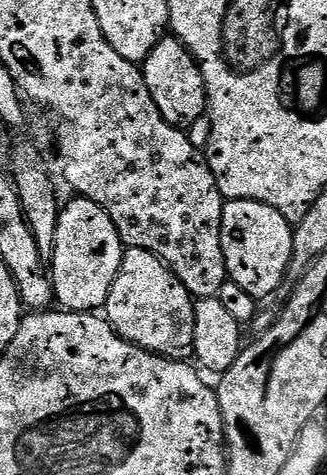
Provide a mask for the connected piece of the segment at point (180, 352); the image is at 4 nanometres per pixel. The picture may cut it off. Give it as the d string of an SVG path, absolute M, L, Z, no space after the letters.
M127 248L117 280L109 292L105 317L126 342L163 358L187 360L192 357L195 302L181 280L153 252Z

